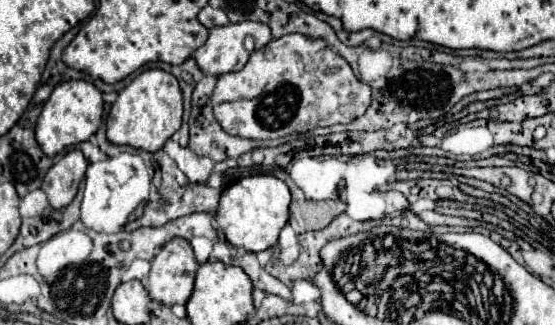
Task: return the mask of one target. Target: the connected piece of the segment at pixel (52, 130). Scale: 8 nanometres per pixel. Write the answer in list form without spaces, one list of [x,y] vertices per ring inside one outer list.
[[[85,80],[63,82],[53,90],[53,94],[49,96],[49,100],[41,110],[41,116],[37,118],[35,126],[37,144],[41,146],[45,156],[53,158],[63,148],[89,140],[101,126],[101,116],[103,116],[103,96],[91,82]]]

